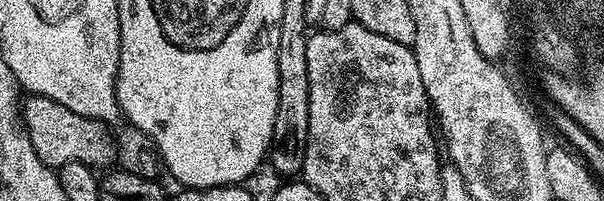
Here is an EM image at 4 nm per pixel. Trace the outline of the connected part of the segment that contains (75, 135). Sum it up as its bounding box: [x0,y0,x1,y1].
[22,95,116,170]

